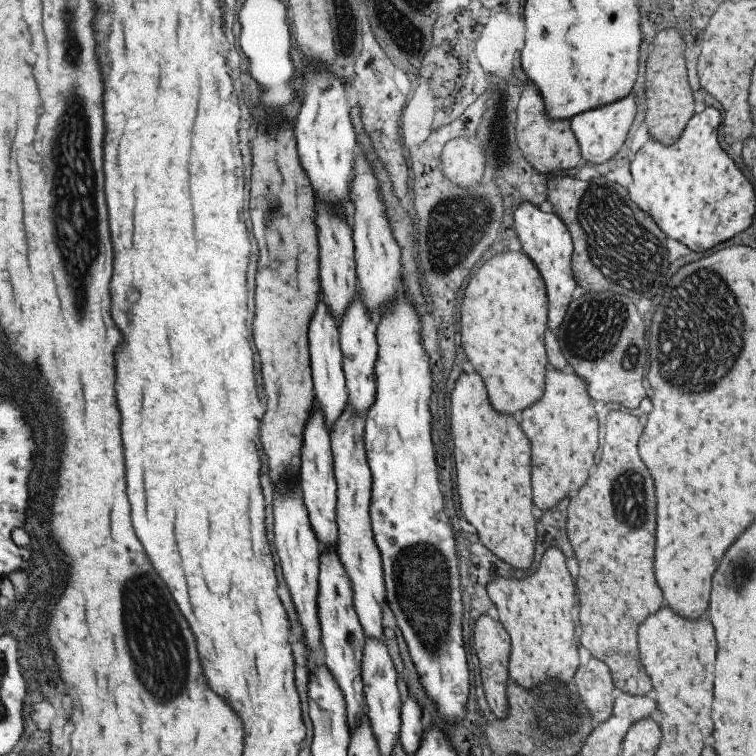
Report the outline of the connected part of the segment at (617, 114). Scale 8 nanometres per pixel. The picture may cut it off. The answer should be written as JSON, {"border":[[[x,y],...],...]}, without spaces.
{"border":[[[629,94],[609,106],[586,110],[569,119],[571,132],[579,145],[583,164],[603,164],[619,151],[621,144],[625,143],[629,127],[635,119],[635,110],[637,110],[635,100]]]}

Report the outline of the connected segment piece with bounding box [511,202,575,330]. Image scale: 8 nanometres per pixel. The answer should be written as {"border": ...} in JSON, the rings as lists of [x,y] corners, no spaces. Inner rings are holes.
{"border":[[[521,202],[513,216],[512,225],[519,240],[521,251],[536,266],[537,272],[541,275],[545,285],[547,298],[547,326],[555,330],[565,314],[565,308],[571,300],[571,292],[575,290],[571,270],[572,240],[560,218],[551,212],[541,212],[536,206],[531,206],[529,202]]]}

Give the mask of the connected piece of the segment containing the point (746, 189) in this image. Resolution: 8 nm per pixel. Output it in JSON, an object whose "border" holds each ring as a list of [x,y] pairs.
{"border":[[[705,107],[702,112],[693,113],[687,120],[685,130],[671,146],[663,146],[660,142],[649,139],[634,154],[633,161],[628,166],[633,180],[627,186],[627,192],[629,198],[635,202],[635,206],[647,212],[653,218],[653,222],[657,222],[657,226],[665,236],[683,242],[693,252],[709,250],[711,246],[733,238],[753,222],[755,212],[753,186],[719,146],[717,126],[721,120],[720,116],[715,108],[709,107]]]}

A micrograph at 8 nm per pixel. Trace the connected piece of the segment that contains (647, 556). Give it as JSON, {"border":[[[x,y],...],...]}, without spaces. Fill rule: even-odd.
{"border":[[[619,410],[617,412],[611,411],[608,413],[604,421],[603,448],[601,448],[599,462],[593,465],[593,470],[589,473],[585,484],[571,496],[566,510],[566,537],[573,549],[579,568],[575,581],[577,586],[576,591],[579,595],[577,620],[581,622],[581,640],[579,640],[579,644],[581,644],[593,658],[600,660],[607,666],[616,693],[621,692],[623,694],[629,694],[629,696],[653,696],[653,694],[651,694],[649,678],[647,678],[647,674],[643,672],[643,668],[641,668],[641,664],[639,664],[639,656],[637,656],[637,624],[639,624],[645,616],[653,614],[653,612],[661,606],[661,602],[663,602],[663,594],[661,594],[661,590],[659,590],[659,586],[657,586],[657,582],[655,582],[655,576],[653,576],[653,528],[655,528],[655,496],[653,496],[653,482],[651,482],[651,476],[649,476],[647,468],[643,466],[643,462],[641,462],[639,456],[637,456],[637,438],[639,438],[639,434],[641,434],[641,424],[639,420],[635,418],[635,416]]]}

